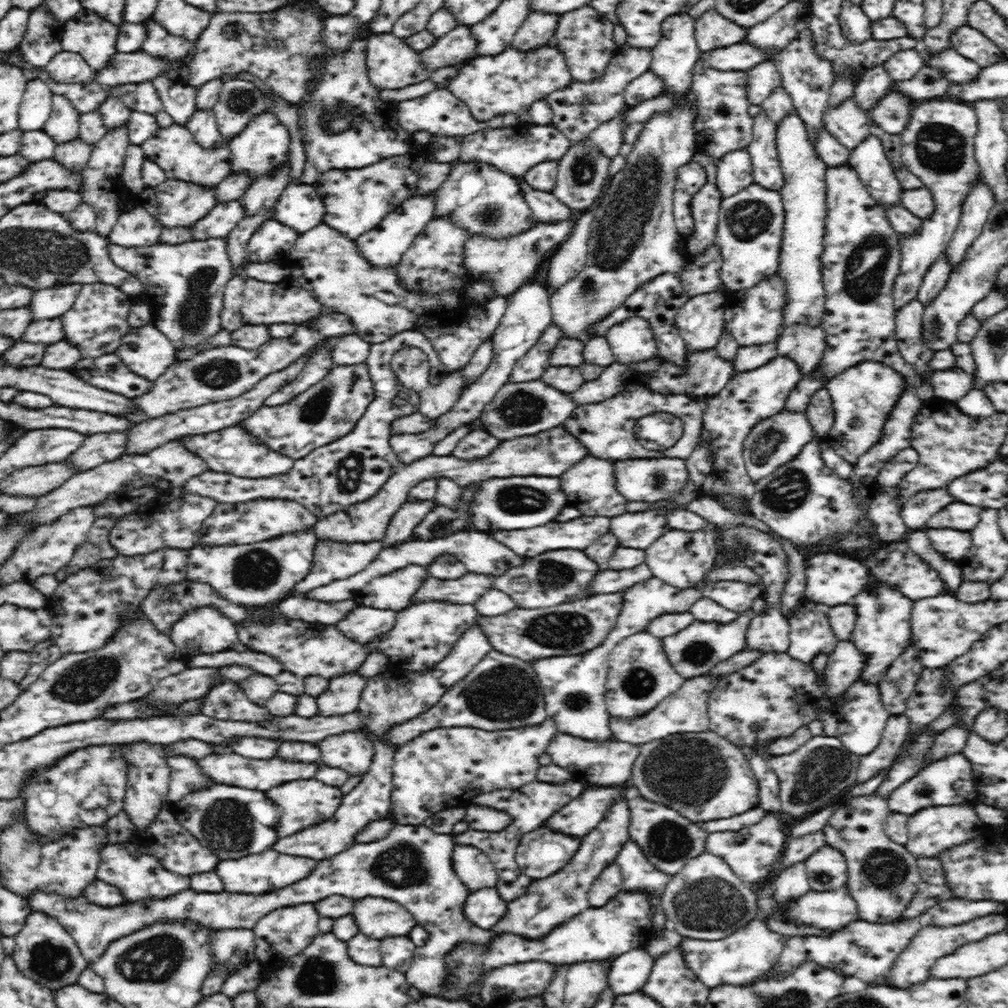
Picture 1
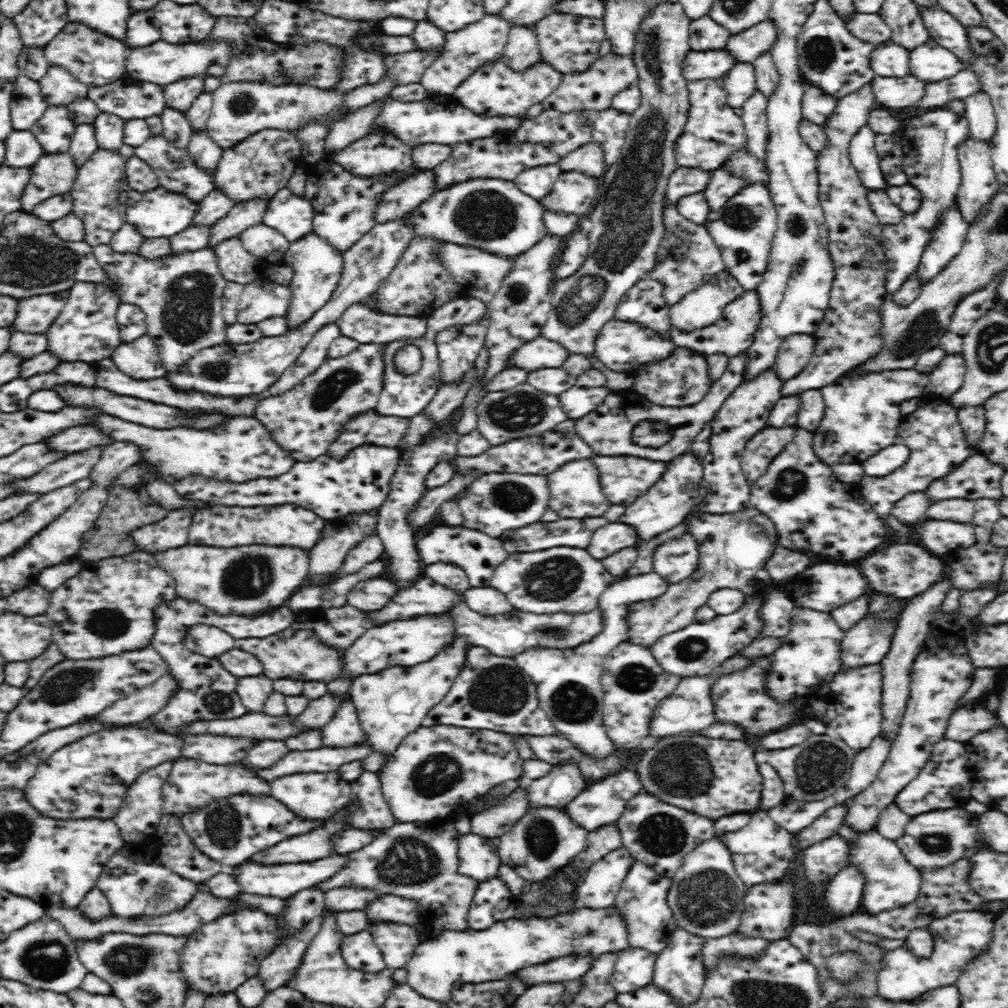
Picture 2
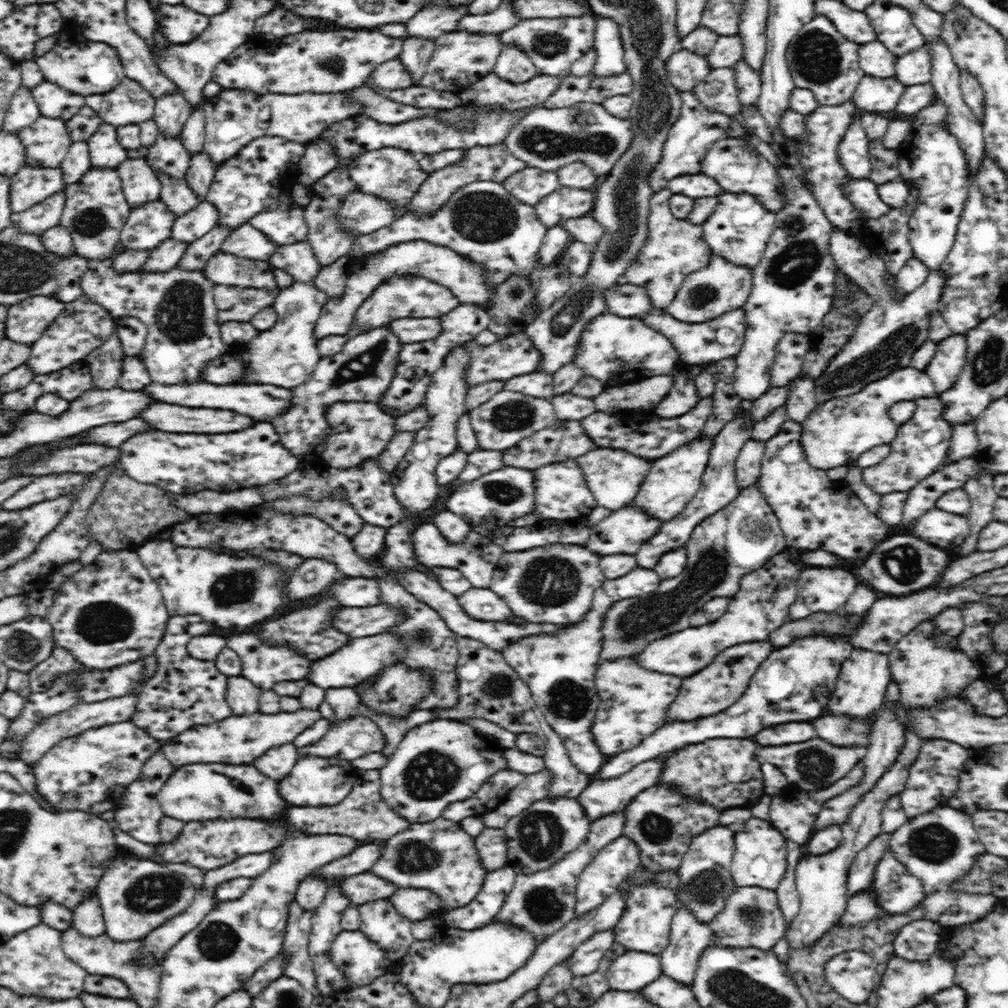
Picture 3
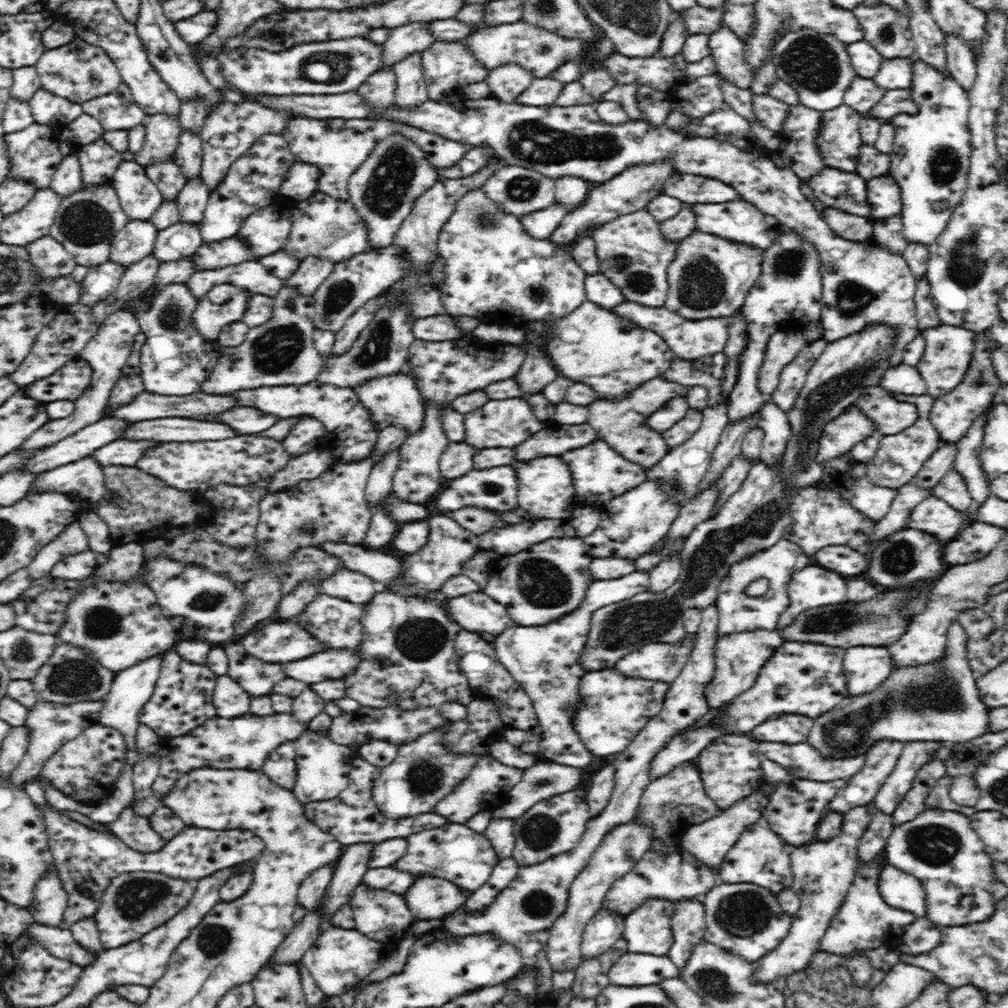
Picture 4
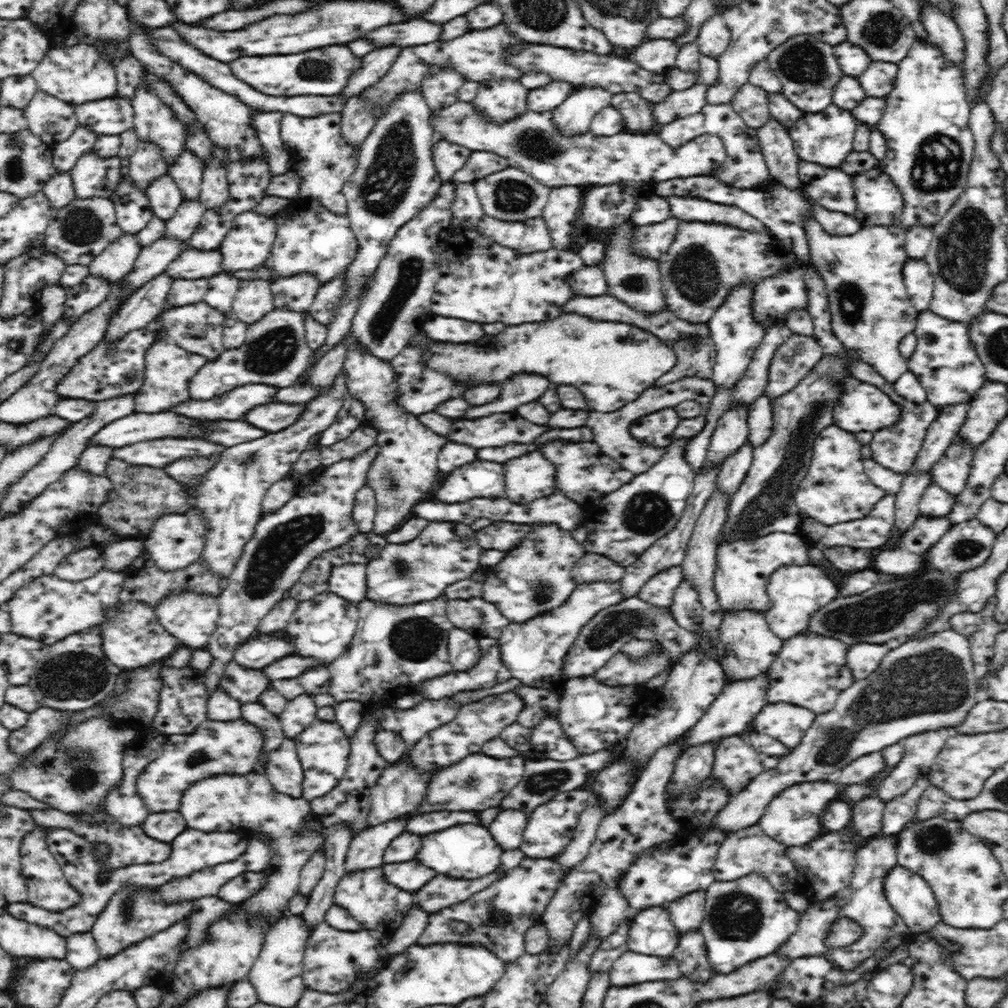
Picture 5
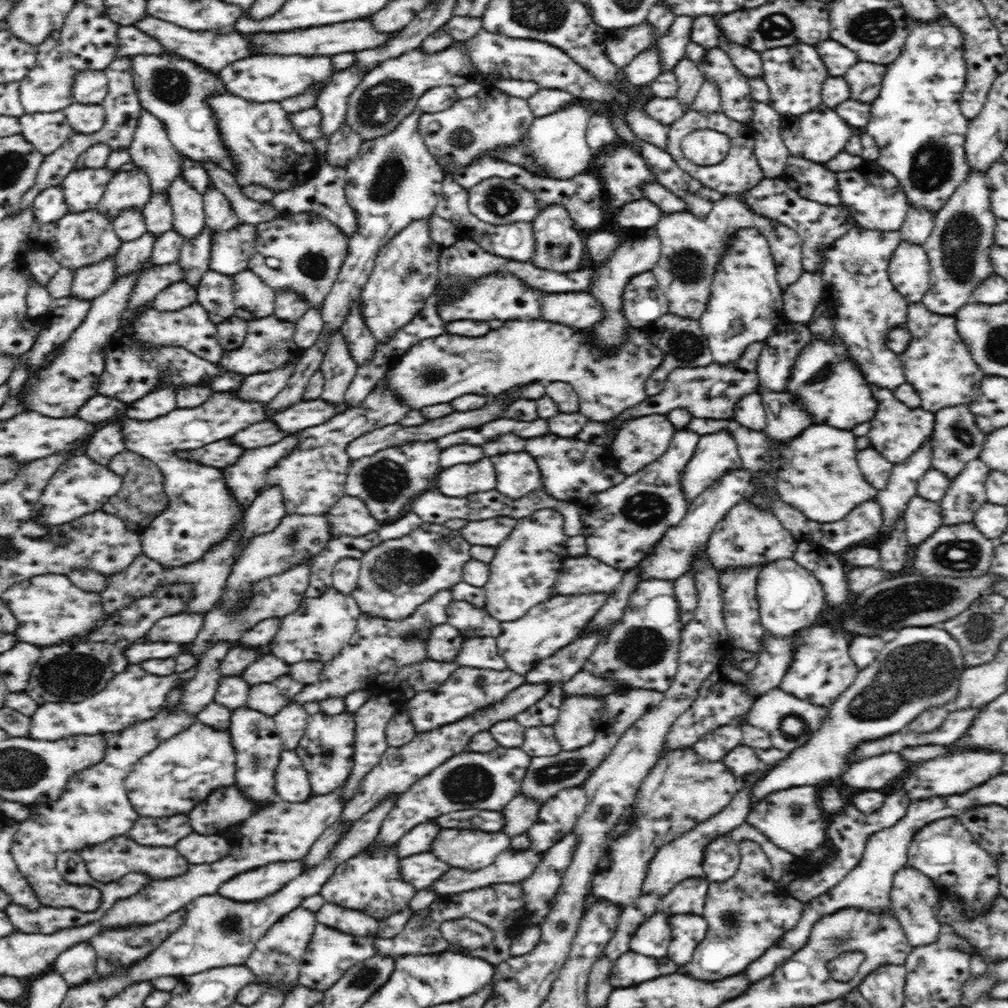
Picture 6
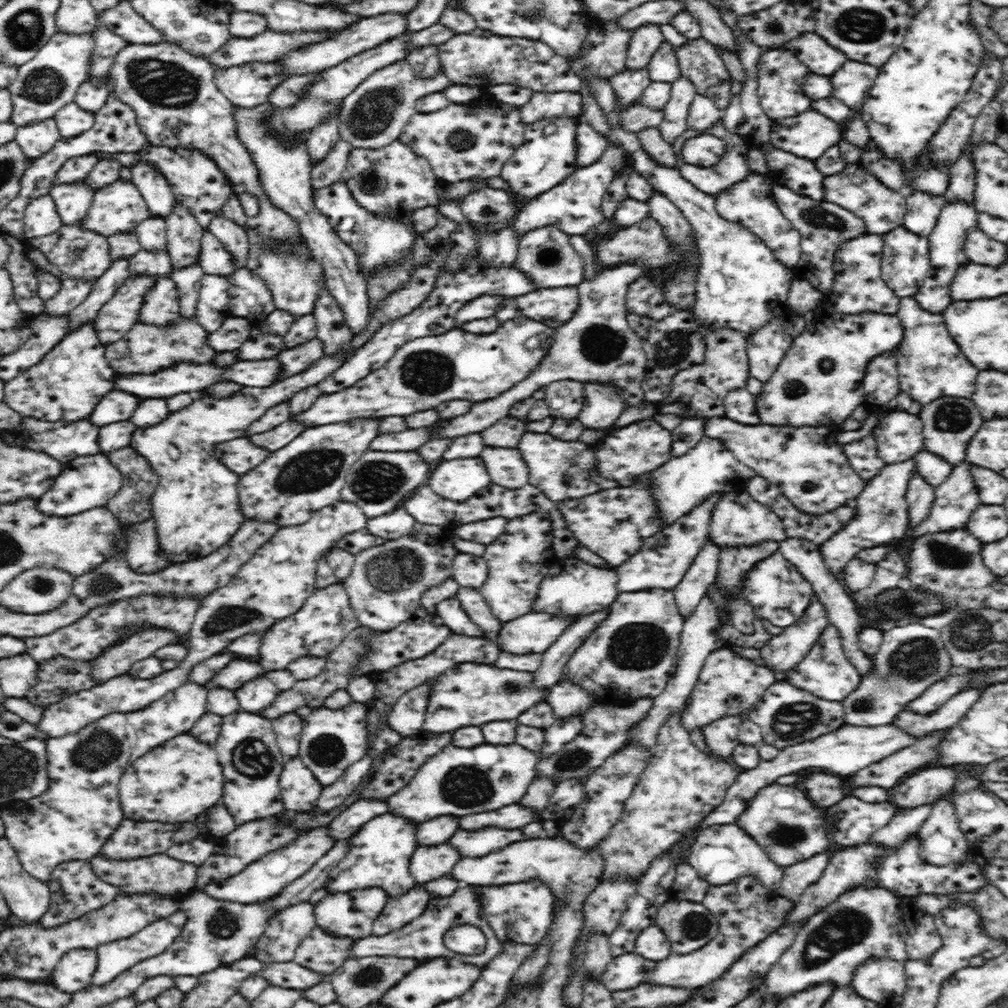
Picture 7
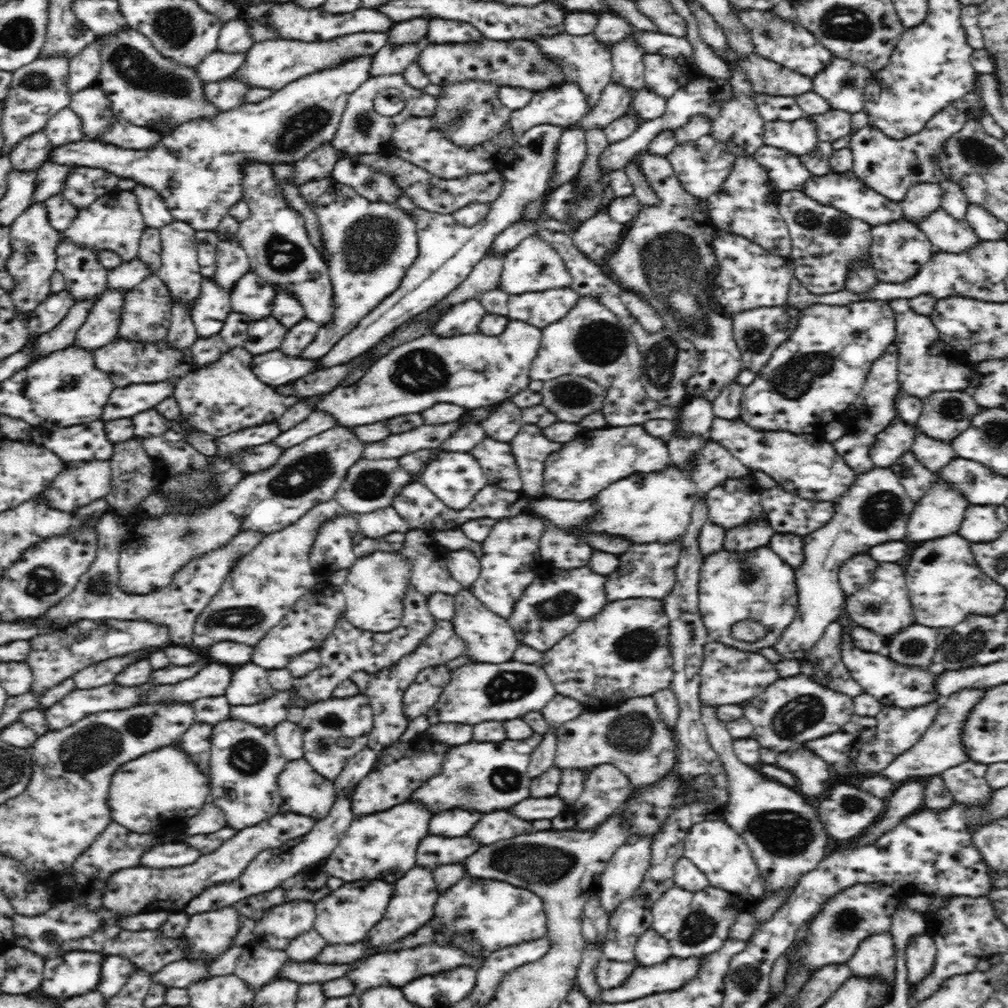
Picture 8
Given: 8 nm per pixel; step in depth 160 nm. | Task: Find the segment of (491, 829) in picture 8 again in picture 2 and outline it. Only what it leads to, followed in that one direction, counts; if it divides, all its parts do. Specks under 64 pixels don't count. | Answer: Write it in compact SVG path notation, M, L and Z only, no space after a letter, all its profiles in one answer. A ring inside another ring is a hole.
M432 819L432 822L416 823L396 823L388 830L379 832L376 837L368 843L366 848L356 850L357 852L348 854L349 864L344 866L340 872L336 872L332 878L316 884L316 889L328 892L340 886L356 886L366 889L378 890L380 894L396 894L400 897L416 901L420 905L420 922L422 928L426 928L432 936L440 936L444 930L464 930L467 931L468 909L473 901L476 888L479 882L472 877L460 874L458 871L458 840L461 834L456 832L456 827L452 822L444 822L440 819Z

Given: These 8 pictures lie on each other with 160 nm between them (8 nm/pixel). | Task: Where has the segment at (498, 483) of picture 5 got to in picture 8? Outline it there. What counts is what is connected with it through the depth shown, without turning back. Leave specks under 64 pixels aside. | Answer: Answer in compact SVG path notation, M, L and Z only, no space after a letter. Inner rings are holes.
M440 452L426 468L424 472L416 478L426 484L448 508L454 508L454 510L462 510L466 508L474 496L488 484L486 478L484 478L484 472L480 470L476 458L472 458L470 454L464 454L464 452Z

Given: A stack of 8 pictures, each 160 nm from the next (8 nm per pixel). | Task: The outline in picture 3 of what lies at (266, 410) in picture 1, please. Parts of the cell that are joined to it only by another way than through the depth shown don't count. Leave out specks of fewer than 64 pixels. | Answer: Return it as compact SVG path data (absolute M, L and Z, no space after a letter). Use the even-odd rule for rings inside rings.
M382 325L352 336L340 352L322 357L314 368L313 376L305 384L290 389L290 408L270 420L280 435L284 448L301 460L320 458L324 450L324 440L329 433L329 424L325 417L327 406L342 401L378 403L395 378L400 350L402 341L386 325Z

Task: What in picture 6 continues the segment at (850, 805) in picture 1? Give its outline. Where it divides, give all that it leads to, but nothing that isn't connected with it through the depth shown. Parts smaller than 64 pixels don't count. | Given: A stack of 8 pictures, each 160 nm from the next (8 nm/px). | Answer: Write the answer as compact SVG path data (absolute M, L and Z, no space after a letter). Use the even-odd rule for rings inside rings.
M906 866L896 872L891 890L892 913L900 921L906 937L913 948L936 942L940 934L940 891L933 880L914 867Z

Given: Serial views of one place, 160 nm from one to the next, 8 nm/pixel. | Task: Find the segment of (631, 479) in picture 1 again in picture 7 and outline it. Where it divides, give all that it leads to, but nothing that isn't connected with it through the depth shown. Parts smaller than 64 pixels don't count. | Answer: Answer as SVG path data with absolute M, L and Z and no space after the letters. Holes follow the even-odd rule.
M526 432L518 444L520 454L528 464L528 482L534 484L540 492L544 492L554 502L564 499L588 496L592 492L618 487L617 481L598 476L594 468L594 448L586 446L584 442L564 442L556 440L550 434L532 434Z

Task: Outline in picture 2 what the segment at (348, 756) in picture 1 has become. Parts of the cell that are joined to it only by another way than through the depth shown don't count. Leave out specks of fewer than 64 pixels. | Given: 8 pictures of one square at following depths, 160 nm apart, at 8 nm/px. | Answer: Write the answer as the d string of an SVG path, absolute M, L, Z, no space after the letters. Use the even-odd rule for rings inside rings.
M344 699L335 712L334 718L321 730L322 746L329 748L350 748L360 746L367 740L362 730L360 720L356 714L354 703Z

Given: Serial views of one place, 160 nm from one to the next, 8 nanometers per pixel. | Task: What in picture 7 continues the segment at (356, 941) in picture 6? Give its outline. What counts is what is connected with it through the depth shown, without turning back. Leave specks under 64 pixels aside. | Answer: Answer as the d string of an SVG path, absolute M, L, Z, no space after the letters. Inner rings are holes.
M319 926L304 938L296 949L293 961L315 973L330 975L346 959L354 938L332 936Z

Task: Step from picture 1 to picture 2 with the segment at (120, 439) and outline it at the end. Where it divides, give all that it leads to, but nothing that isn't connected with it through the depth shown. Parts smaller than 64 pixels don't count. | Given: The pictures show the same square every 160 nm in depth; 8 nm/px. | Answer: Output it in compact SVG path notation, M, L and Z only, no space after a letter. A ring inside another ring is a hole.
M94 446L88 450L74 452L58 458L56 462L41 468L34 476L11 482L15 492L46 494L51 490L68 486L78 480L89 478L90 471L98 462L104 446Z

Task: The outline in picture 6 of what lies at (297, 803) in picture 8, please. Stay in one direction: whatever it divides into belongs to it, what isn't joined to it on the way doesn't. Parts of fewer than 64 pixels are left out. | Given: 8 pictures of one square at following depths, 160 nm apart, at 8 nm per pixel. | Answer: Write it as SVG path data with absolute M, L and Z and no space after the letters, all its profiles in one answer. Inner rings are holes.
M283 750L274 778L279 800L302 803L313 795L308 773L295 751Z

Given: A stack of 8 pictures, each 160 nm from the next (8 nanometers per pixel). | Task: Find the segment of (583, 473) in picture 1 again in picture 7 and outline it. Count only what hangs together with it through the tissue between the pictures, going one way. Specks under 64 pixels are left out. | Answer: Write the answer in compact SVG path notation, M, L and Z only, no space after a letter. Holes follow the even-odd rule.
M486 446L480 458L484 460L494 484L504 488L520 488L528 482L528 468L518 450Z

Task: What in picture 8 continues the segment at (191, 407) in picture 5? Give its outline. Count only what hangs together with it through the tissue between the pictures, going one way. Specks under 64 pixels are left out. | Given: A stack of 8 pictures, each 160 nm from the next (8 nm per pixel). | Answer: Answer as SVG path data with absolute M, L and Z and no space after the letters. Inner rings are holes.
M332 183L330 189L316 200L315 213L319 219L319 224L321 224L322 232L322 247L324 247L324 259L328 259L327 266L328 271L330 272L330 281L332 281L333 289L333 298L334 298L334 320L332 322L322 325L319 327L318 332L316 333L315 339L306 346L300 356L302 359L320 359L325 354L328 354L329 350L332 350L332 346L336 344L342 336L348 334L351 330L356 328L356 325L360 323L362 318L365 318L374 308L378 307L381 301L384 301L387 296L390 296L392 292L396 291L404 276L407 274L407 271L412 267L414 261L418 257L418 240L417 240L417 228L415 220L406 213L403 209L400 209L397 205L388 204L386 202L370 202L368 199L360 196L352 187L346 185L337 185Z

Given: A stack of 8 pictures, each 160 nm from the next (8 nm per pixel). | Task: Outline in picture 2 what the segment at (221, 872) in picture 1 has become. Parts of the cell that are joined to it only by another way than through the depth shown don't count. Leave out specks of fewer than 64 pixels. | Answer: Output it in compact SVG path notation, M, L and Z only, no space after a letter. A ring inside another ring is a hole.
M328 856L322 860L307 861L293 864L278 864L268 866L258 866L258 863L246 863L238 868L230 868L231 874L234 874L236 880L240 882L242 890L246 894L261 894L262 896L278 896L278 898L287 899L296 892L314 887L328 878L332 878L336 872L340 872L344 866L349 864L347 856Z

